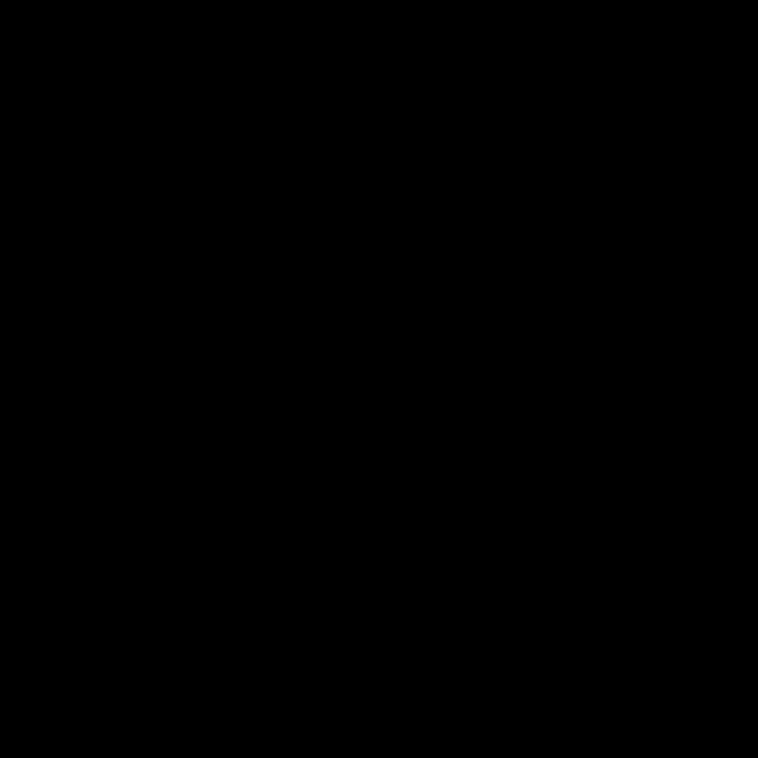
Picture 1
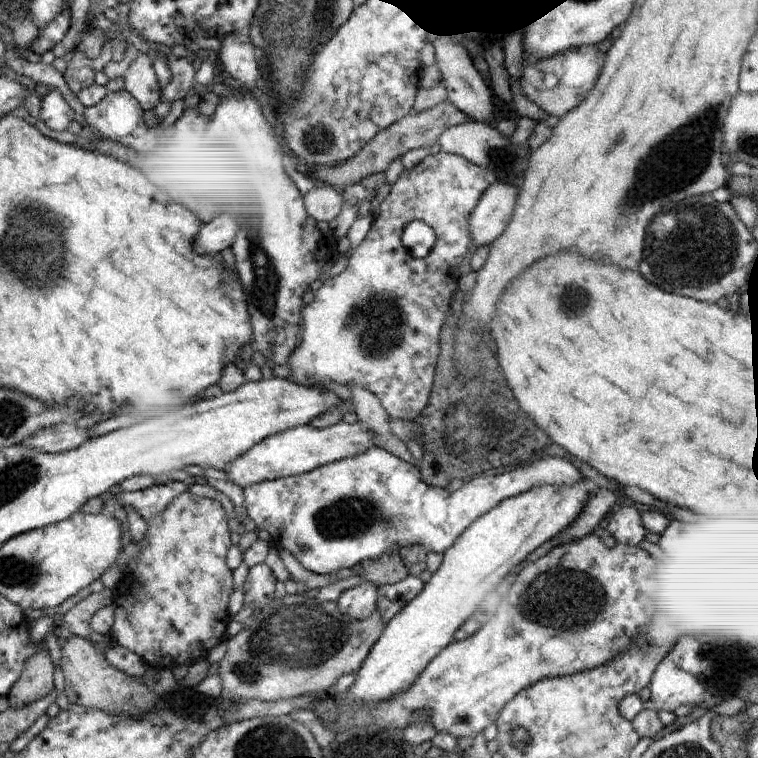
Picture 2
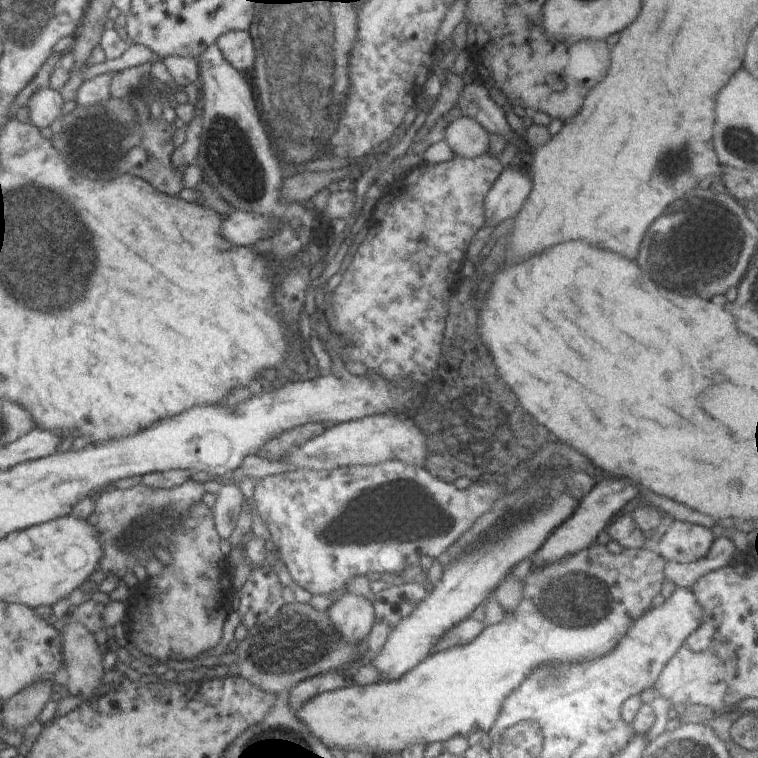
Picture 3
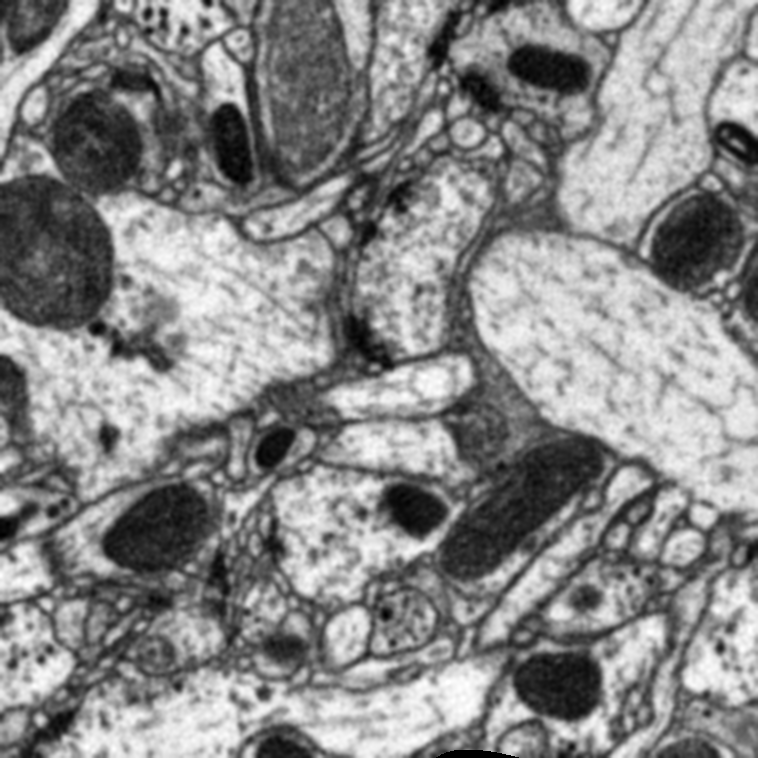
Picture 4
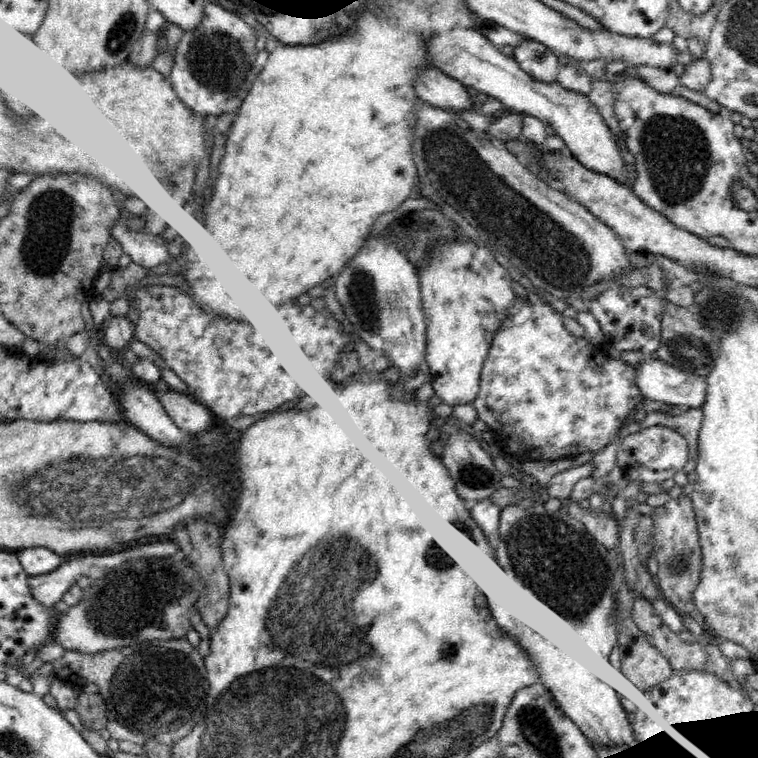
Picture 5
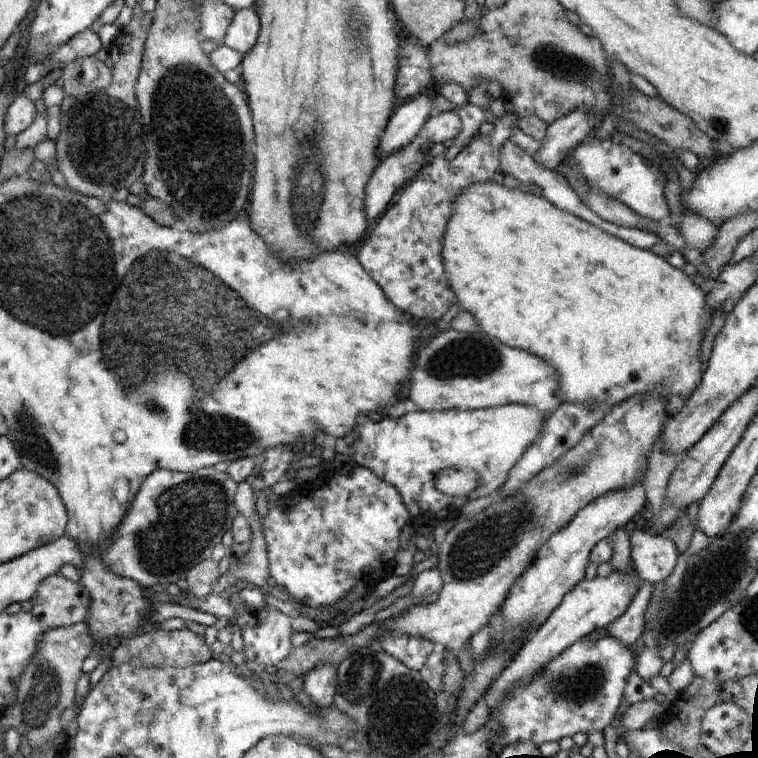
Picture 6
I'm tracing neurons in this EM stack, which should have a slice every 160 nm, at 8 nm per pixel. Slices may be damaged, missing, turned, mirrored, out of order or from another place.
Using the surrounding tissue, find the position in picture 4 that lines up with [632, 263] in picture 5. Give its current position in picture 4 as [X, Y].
[461, 630]

